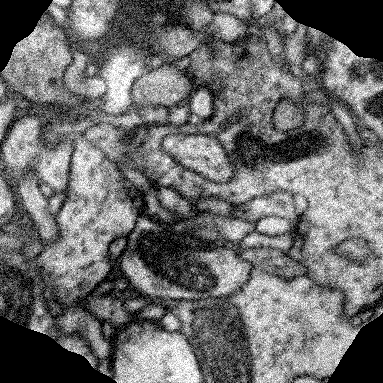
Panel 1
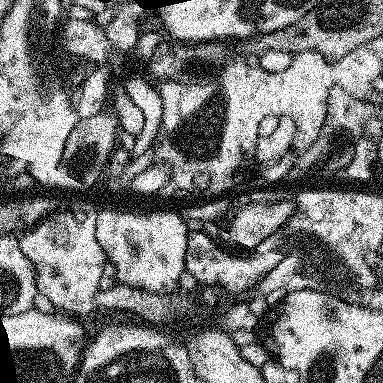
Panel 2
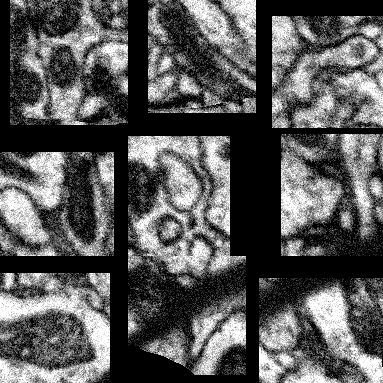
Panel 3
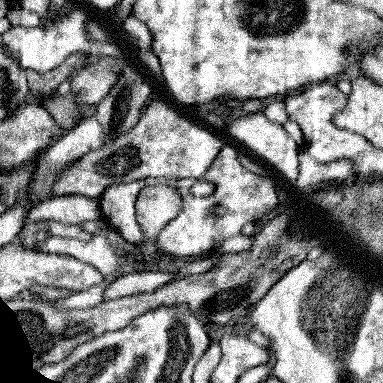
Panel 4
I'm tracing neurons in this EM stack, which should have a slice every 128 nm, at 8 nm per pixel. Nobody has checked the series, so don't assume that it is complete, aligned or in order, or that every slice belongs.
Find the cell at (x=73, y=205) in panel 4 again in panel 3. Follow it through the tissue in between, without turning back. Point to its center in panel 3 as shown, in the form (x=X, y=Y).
(x=188, y=87)

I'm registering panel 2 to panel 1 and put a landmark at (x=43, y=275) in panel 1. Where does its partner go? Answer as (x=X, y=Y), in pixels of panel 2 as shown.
(x=159, y=350)

